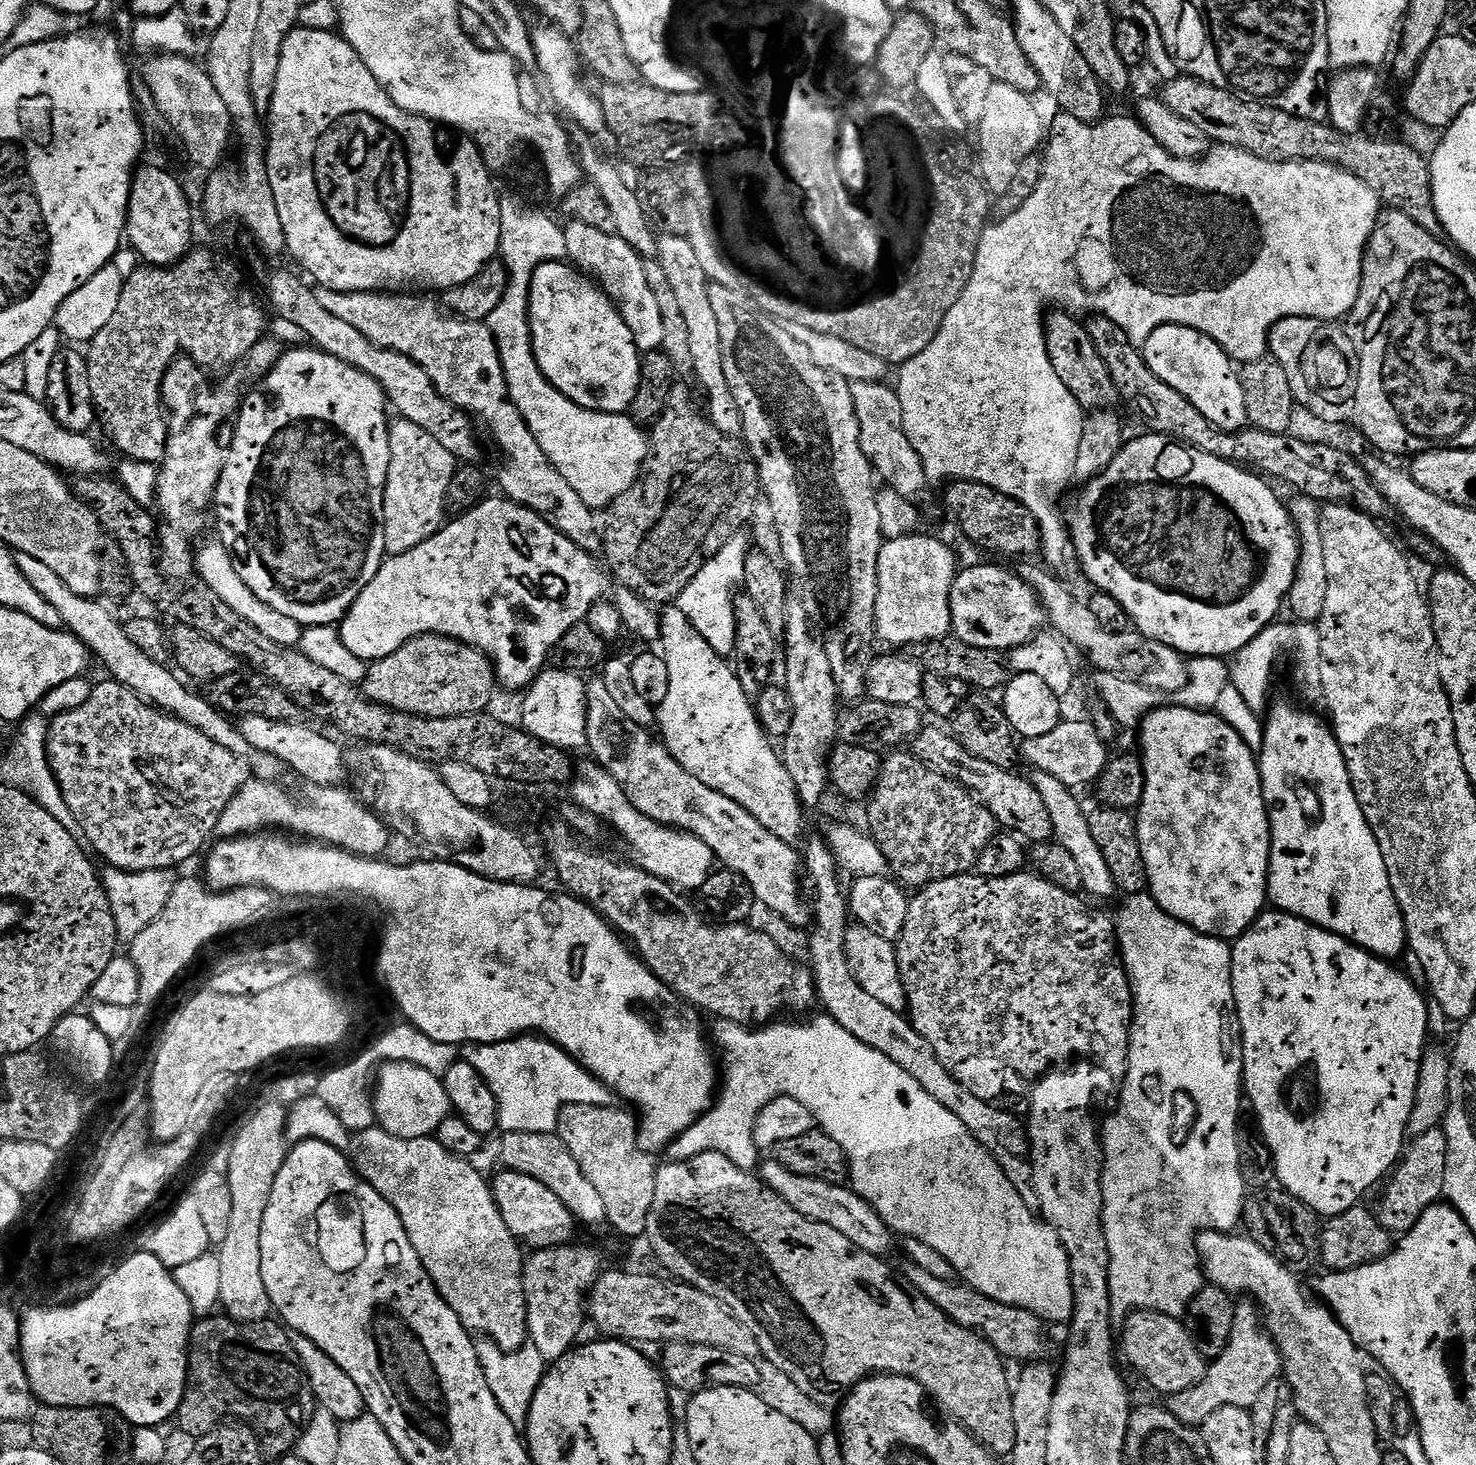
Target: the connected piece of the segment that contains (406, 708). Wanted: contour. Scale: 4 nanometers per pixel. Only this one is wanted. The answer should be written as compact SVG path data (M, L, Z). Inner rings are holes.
M415 636L394 654L371 661L362 683L364 695L406 714L450 718L483 712L498 689L496 670L485 652L449 636Z

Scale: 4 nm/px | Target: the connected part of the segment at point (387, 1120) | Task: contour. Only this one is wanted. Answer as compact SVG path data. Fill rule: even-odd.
M405 1060L387 1061L381 1065L373 1091L373 1108L379 1127L398 1138L432 1136L452 1112L443 1079Z

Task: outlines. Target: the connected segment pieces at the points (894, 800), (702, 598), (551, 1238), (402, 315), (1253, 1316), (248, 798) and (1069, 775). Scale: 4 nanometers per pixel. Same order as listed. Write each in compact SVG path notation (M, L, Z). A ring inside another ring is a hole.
M896 750L888 755L892 756L883 757L880 776L867 801L867 804L869 803L869 826L867 827L885 858L888 859L891 875L901 885L912 890L919 890L942 878L971 873L976 867L986 842L990 842L990 838L998 831L998 821L994 814L963 785L937 772L932 766L924 764L919 756L911 751Z
M744 534L730 538L730 542L726 542L724 551L719 552L714 558L710 558L706 562L706 566L702 566L702 570L698 570L698 574L692 579L690 586L686 586L686 590L682 590L678 601L682 614L686 614L686 618L690 618L690 622L698 630L698 634L702 634L702 638L706 638L706 642L710 642L712 649L725 658L731 657L736 650L736 623L734 622L732 601L734 593L737 591L735 588L738 588L744 579L744 563L749 551L750 545Z
M500 1170L491 1185L496 1205L502 1214L502 1222L510 1226L510 1234L514 1234L521 1245L528 1247L529 1244L529 1249L539 1250L573 1243L575 1236L572 1235L578 1229L578 1221L566 1202L562 1202L562 1198L558 1198L558 1194L550 1190L550 1186L542 1186L538 1178L507 1170Z
M320 288L318 295L322 306L326 306L326 310L334 314L334 318L342 318L342 322L354 326L354 330L370 338L370 342L406 354L406 358L418 362L418 366L426 370L426 374L434 382L442 398L446 398L455 408L461 408L462 411L467 412L479 423L481 420L488 427L497 450L504 455L504 465L500 468L500 488L507 499L544 517L557 532L570 538L570 542L574 542L582 550L593 554L601 551L602 528L598 520L596 524L597 513L590 506L586 506L586 502L578 498L574 486L570 486L570 482L566 482L566 478L558 474L558 470L546 458L542 446L538 446L538 438L534 438L530 426L524 421L524 415L518 410L518 406L514 406L506 386L500 351L487 323L457 318L445 311L439 303L436 305L432 300L423 300L420 297L423 295L420 294L336 292L332 288Z
M1248 1298L1241 1300L1235 1303L1233 1328L1224 1351L1209 1363L1197 1384L1167 1399L1168 1411L1183 1424L1199 1427L1210 1414L1226 1405L1251 1409L1262 1389L1281 1375L1280 1351L1269 1333L1263 1330L1255 1301Z
M249 778L234 794L230 806L222 810L215 835L225 840L251 836L265 830L283 830L312 842L331 844L356 856L380 858L388 848L390 828L359 795L351 796L347 787L313 787L308 800L295 800L276 780Z
M1086 718L1084 720L1062 720L1050 733L1041 738L1023 739L1020 744L1021 755L1023 759L1025 756L1032 764L1031 767L1037 771L1052 774L1054 778L1058 778L1060 782L1073 790L1079 789L1078 786L1095 783L1110 758L1110 752L1107 752L1106 748L1108 748L1107 743L1098 734L1092 722Z

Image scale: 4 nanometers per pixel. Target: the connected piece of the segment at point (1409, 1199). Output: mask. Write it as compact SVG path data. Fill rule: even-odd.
M1443 1127L1426 1130L1426 1134L1411 1137L1400 1163L1387 1181L1388 1189L1380 1200L1380 1208L1378 1207L1378 1215L1386 1231L1393 1234L1410 1231L1418 1222L1418 1218L1422 1218L1422 1214L1430 1210L1432 1204L1441 1203L1446 1182L1447 1149L1448 1139Z

